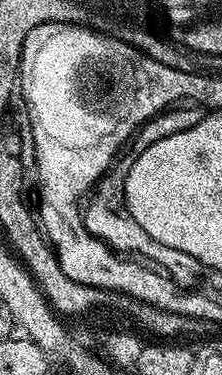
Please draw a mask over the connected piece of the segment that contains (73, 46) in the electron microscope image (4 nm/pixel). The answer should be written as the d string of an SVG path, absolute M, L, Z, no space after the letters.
M44 23L35 25L35 29L31 29L27 33L21 50L19 95L20 91L22 97L25 98L25 107L29 110L29 131L33 134L33 155L37 158L36 202L53 199L53 203L73 203L73 215L83 215L81 202L84 200L84 195L86 194L86 198L102 182L103 176L110 170L108 167L115 163L121 148L129 142L132 132L147 121L151 121L152 118L161 118L164 115L181 111L181 107L177 107L177 103L185 103L185 107L193 107L193 95L197 95L197 91L193 91L193 75L191 73L179 73L179 69L171 69L167 65L155 61L149 55L134 49L124 38L110 37L108 34L98 33L87 26L78 26L72 23Z

